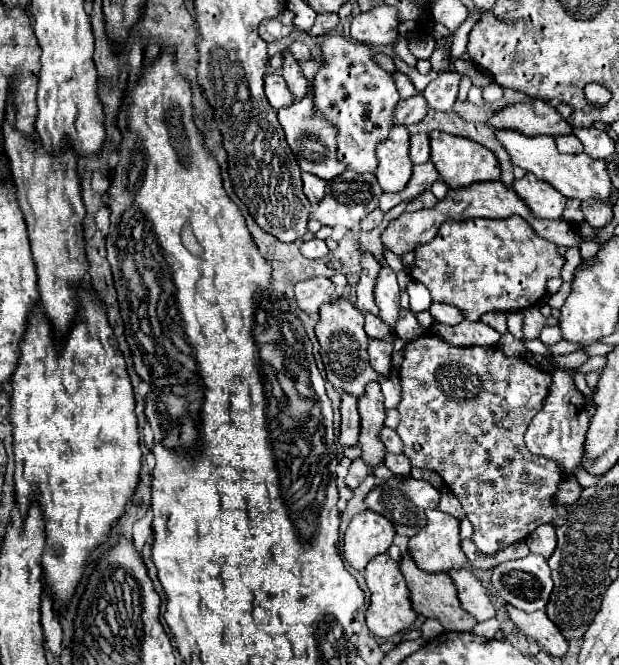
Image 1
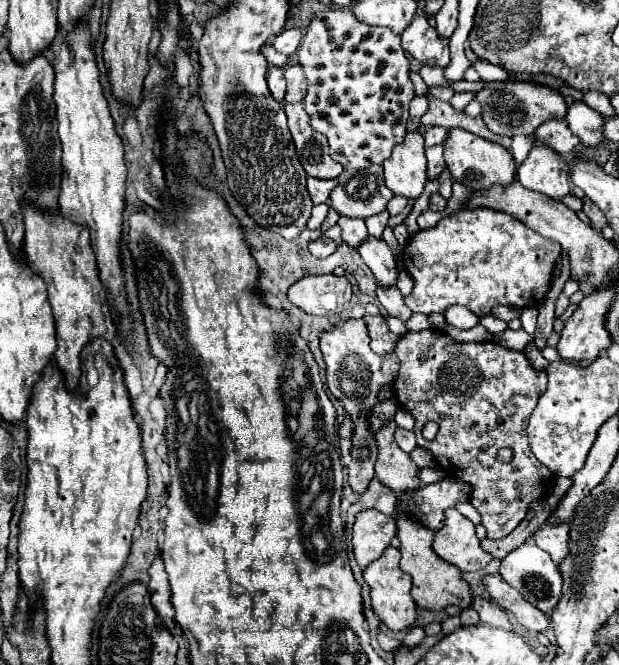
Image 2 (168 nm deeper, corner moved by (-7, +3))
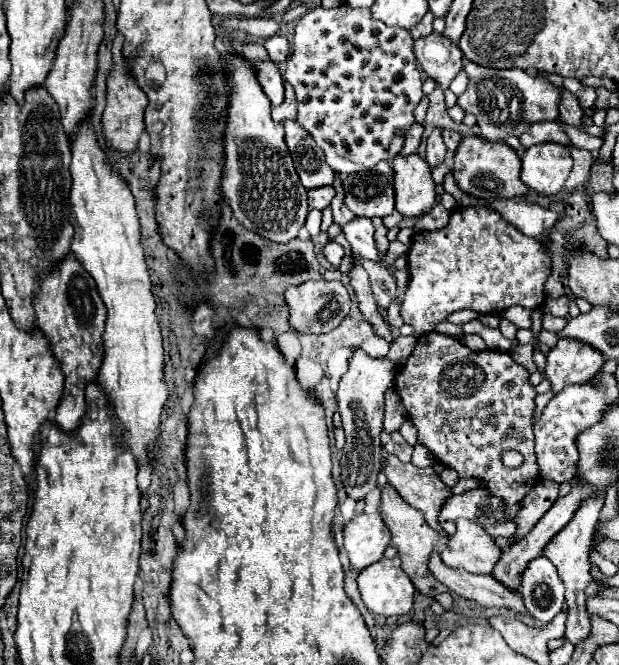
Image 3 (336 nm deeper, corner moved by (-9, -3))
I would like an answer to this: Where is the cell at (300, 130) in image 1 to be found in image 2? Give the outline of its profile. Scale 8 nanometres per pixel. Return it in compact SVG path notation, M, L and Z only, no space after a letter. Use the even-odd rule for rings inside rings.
M303 102L285 104L285 110L287 110L287 124L297 148L297 156L307 176L325 180L337 178L343 172L343 166L331 160L325 136L309 126L309 116L303 110Z

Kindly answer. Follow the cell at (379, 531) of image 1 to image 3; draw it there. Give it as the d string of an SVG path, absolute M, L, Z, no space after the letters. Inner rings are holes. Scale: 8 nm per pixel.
M359 514L345 526L345 552L357 570L363 570L369 564L381 560L389 544L391 544L391 530L383 522L381 514Z

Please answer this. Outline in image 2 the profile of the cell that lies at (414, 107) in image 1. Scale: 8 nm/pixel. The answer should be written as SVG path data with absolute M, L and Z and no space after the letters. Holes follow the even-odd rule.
M417 96L413 102L410 102L410 118L409 122L407 122L407 130L409 130L409 132L418 129L419 118L425 114L425 110L427 110L427 96Z

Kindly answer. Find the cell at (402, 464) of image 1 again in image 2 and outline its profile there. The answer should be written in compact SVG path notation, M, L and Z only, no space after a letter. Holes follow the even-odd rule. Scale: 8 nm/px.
M415 448L411 452L411 460L419 466L419 468L427 468L427 466L435 466L435 460L433 460L433 454L429 454L429 450L423 450L423 448Z

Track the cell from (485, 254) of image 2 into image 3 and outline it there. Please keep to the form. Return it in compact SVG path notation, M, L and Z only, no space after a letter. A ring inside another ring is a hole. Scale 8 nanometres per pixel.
M469 206L455 208L447 226L413 236L407 254L407 270L411 278L401 302L401 318L405 324L415 328L413 336L421 336L431 332L435 324L447 320L449 314L459 310L473 310L477 314L503 314L503 310L519 304L531 310L541 308L545 302L543 286L551 274L551 256L539 240L521 234L499 212L485 206Z

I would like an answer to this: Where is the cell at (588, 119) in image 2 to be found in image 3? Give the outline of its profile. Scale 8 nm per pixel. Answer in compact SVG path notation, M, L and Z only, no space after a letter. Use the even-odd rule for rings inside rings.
M561 92L563 94L563 100L559 104L559 122L563 126L575 126L575 128L583 128L583 108L579 108L579 102L573 94L569 92Z

